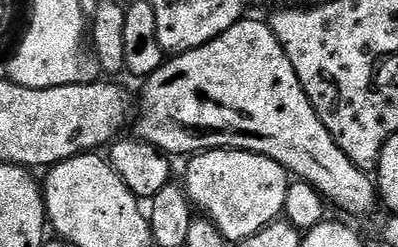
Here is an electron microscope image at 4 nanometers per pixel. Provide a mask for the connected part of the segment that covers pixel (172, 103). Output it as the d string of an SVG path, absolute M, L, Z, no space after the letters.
M244 17L238 23L233 24L225 33L221 33L213 41L209 41L205 45L201 45L192 51L186 51L184 55L177 55L168 58L163 66L155 70L152 75L146 76L143 87L143 104L137 107L137 122L134 124L134 134L138 138L143 139L149 145L153 145L157 150L163 152L168 157L176 157L175 155L183 155L182 157L190 157L199 154L200 151L217 151L220 149L234 149L236 151L252 151L258 155L268 155L273 161L277 161L288 173L296 180L312 183L315 188L321 192L323 198L327 200L332 208L337 207L344 211L347 215L371 215L375 211L375 206L380 206L381 200L377 190L377 183L374 178L371 179L364 168L353 165L353 161L349 161L349 157L345 157L345 153L341 153L341 149L337 145L337 141L333 141L333 137L329 133L329 129L325 129L325 125L317 117L317 113L313 109L313 105L309 101L309 97L305 93L305 89L301 85L301 81L297 77L297 73L293 69L293 65L289 61L289 57L285 53L285 49L281 49L281 45L277 41L277 37L272 33L270 26L266 22L258 23L255 19Z

